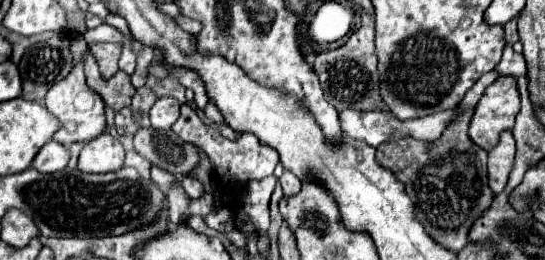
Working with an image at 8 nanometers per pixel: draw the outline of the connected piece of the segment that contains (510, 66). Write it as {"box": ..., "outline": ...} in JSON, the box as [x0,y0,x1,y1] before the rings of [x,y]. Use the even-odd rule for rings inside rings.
{"box":[496,45,526,77],"outline":[[[506,45],[502,61],[496,67],[496,71],[502,73],[502,75],[520,77],[520,75],[526,75],[526,61],[524,61],[524,57],[520,53],[514,53],[514,49],[510,45]]]}

